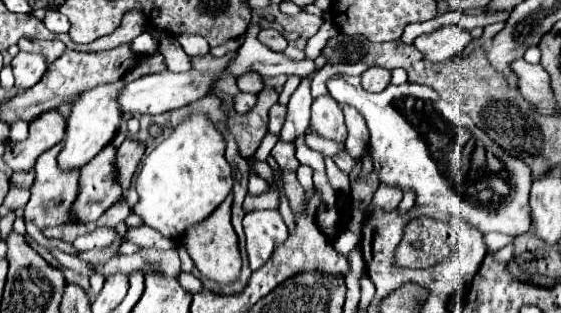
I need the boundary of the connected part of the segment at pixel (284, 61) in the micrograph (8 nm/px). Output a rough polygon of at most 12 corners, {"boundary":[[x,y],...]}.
{"boundary":[[259,25],[247,39],[223,73],[239,79],[255,71],[265,75],[317,73],[315,61],[291,61],[259,39]]}

